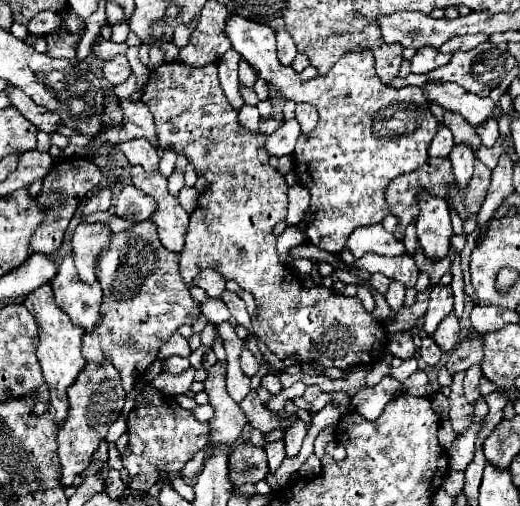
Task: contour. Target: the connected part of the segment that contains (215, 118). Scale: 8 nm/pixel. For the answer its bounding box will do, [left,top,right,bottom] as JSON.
[142,61,386,367]

